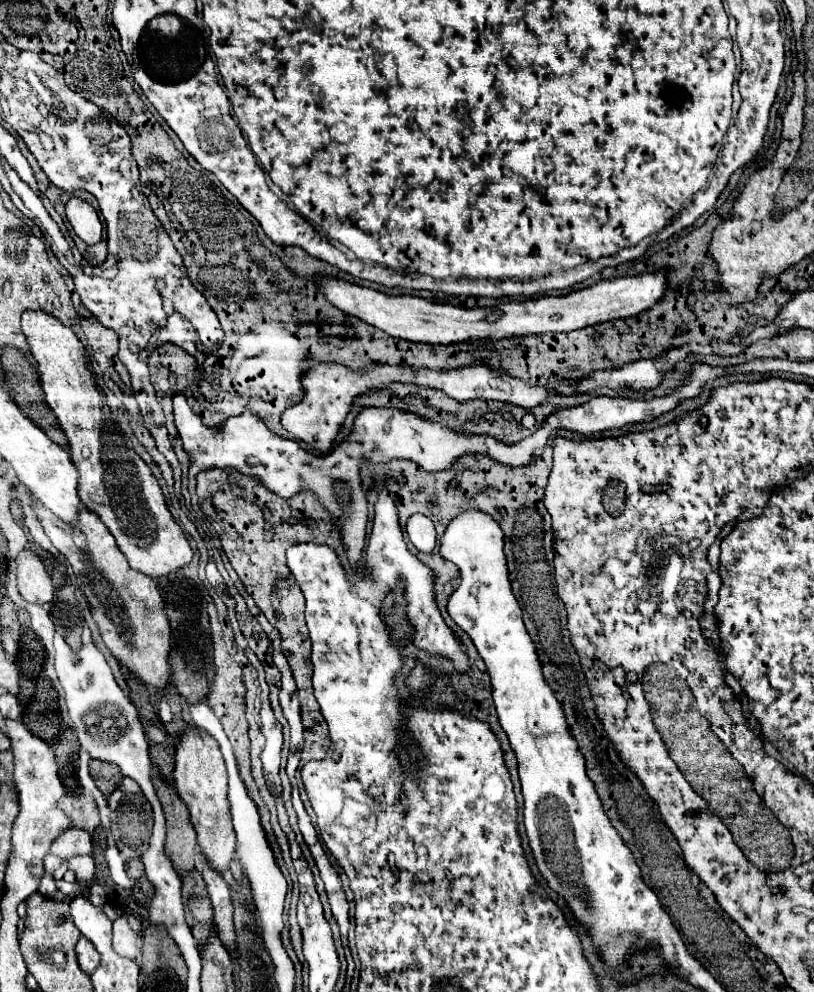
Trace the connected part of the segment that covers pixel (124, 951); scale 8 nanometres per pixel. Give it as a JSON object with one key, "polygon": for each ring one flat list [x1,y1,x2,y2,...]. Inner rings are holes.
{"polygon":[[120,917,120,919,114,921,114,947,116,947,118,955,130,957,130,959,138,959,140,957,138,937,130,929,130,925,126,923,124,917]]}

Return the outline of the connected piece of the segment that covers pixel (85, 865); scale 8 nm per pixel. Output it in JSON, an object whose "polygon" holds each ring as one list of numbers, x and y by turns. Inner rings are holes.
{"polygon":[[90,855,68,859,68,869,76,873,78,883,94,883,94,859]]}

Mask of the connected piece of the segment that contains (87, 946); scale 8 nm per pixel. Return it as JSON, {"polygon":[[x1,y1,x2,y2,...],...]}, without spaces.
{"polygon":[[80,939,76,945,76,953,78,953,78,963,80,967,90,975,98,965,100,965,100,955,94,949,94,945,88,939]]}

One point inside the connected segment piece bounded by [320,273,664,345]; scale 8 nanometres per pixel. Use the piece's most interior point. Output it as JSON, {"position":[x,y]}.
{"position":[412,318]}

